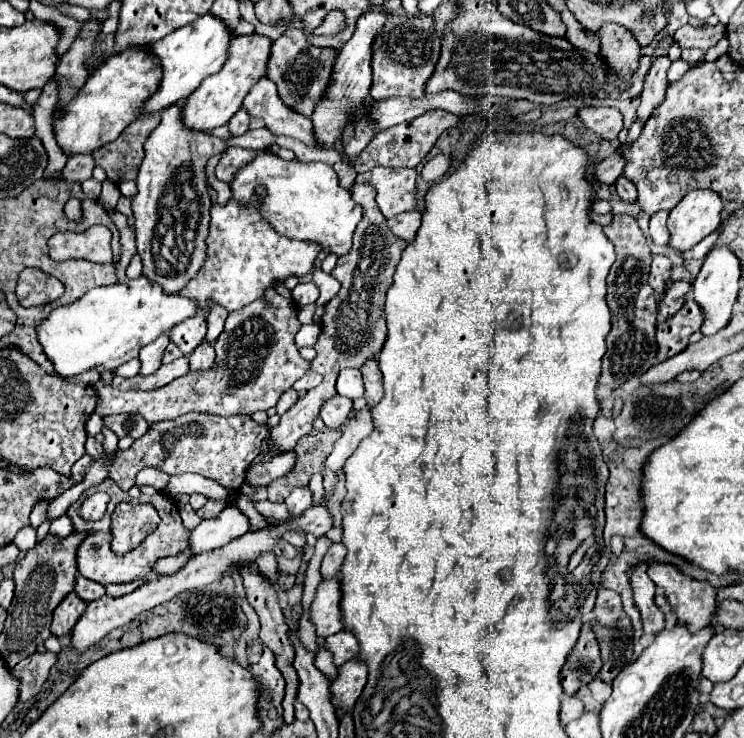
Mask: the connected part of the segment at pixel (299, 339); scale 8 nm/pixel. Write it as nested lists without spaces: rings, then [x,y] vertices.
[[[312,323],[310,325],[302,325],[295,336],[296,345],[301,347],[313,347],[321,332],[321,325],[319,323]]]

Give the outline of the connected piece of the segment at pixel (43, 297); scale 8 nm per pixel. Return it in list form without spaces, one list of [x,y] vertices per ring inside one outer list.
[[[28,268],[18,278],[16,296],[18,296],[18,302],[27,308],[58,300],[64,290],[64,285],[58,279],[52,278],[50,274],[44,274],[42,270],[36,270],[36,268]]]

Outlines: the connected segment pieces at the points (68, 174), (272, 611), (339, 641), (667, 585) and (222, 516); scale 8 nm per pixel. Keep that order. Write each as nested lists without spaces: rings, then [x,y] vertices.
[[[80,154],[80,156],[70,156],[64,170],[62,170],[62,180],[66,182],[84,182],[86,178],[92,176],[94,160],[90,154]]]
[[[240,568],[240,574],[244,576],[244,588],[246,588],[246,594],[248,594],[248,602],[252,604],[252,608],[258,612],[260,616],[260,624],[262,624],[262,632],[260,632],[260,640],[276,654],[276,666],[280,668],[280,672],[284,674],[284,680],[286,680],[286,696],[284,696],[284,720],[286,722],[294,722],[294,700],[296,700],[296,690],[298,690],[298,678],[296,678],[296,670],[292,666],[294,662],[294,646],[288,638],[288,626],[284,622],[284,614],[282,614],[282,608],[278,604],[278,596],[274,592],[274,588],[268,584],[266,578],[262,576],[254,576],[250,574],[248,568]]]
[[[340,630],[338,634],[332,634],[326,638],[326,648],[334,654],[334,664],[342,666],[346,660],[358,656],[360,642],[350,630]]]
[[[652,562],[652,566],[648,566],[648,576],[658,588],[664,590],[670,606],[676,608],[678,622],[684,622],[694,632],[710,624],[710,616],[716,610],[716,590],[714,586],[710,586],[710,582],[694,580],[682,574],[674,564],[664,564],[664,562]]]
[[[228,504],[216,518],[202,520],[192,530],[188,546],[194,554],[202,554],[226,546],[230,540],[242,536],[244,532],[250,532],[248,516],[236,504]]]

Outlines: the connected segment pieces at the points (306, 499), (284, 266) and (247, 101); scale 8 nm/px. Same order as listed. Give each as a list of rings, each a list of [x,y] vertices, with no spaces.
[[[300,486],[292,490],[290,496],[286,498],[286,506],[292,516],[300,516],[310,504],[312,504],[312,490],[308,486]]]
[[[228,200],[226,206],[214,204],[210,210],[210,234],[206,238],[208,244],[208,260],[182,290],[180,294],[196,300],[200,310],[206,310],[206,302],[212,298],[222,304],[226,310],[238,310],[256,298],[262,298],[264,290],[272,286],[276,280],[284,280],[288,276],[304,276],[312,270],[314,258],[322,250],[312,242],[290,240],[280,236],[256,208],[248,210],[232,210],[236,202]]]
[[[260,78],[260,82],[244,98],[244,108],[250,116],[262,118],[274,136],[290,136],[310,148],[320,148],[312,134],[312,120],[282,104],[270,78]]]

